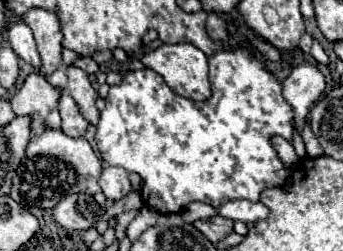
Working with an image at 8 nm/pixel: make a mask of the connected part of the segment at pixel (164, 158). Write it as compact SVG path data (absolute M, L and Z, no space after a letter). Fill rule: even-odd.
M238 44L234 48L224 48L224 50L218 50L214 52L210 58L208 58L208 64L210 64L210 84L212 84L212 96L204 102L194 102L194 100L186 100L178 94L174 94L166 82L154 72L154 70L148 70L148 68L142 68L142 70L136 70L136 72L130 72L122 78L120 84L114 84L110 86L110 92L106 96L106 108L100 112L100 122L98 122L98 130L96 130L96 146L104 158L104 162L108 166L122 166L128 174L136 172L140 178L142 178L142 200L146 206L150 206L152 210L156 210L158 214L178 214L182 212L190 202L204 202L204 204L210 204L210 206L220 206L222 202L228 202L228 200L238 200L238 198L244 198L244 200L250 200L250 202L258 202L260 200L260 192L266 190L266 188L282 188L288 184L290 180L290 168L288 166L282 166L282 160L278 158L278 152L274 150L270 138L272 136L282 136L286 138L288 142L292 142L294 138L294 108L286 102L286 98L282 96L282 82L264 66L264 62L254 54L250 52L246 46Z

